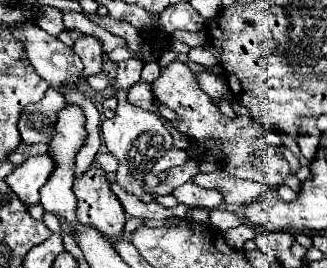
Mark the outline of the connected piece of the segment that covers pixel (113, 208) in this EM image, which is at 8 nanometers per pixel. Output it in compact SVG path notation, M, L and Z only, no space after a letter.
M93 164L93 168L75 180L73 194L77 198L77 220L95 228L105 238L121 236L125 226L125 210L119 198L109 190L105 172Z

